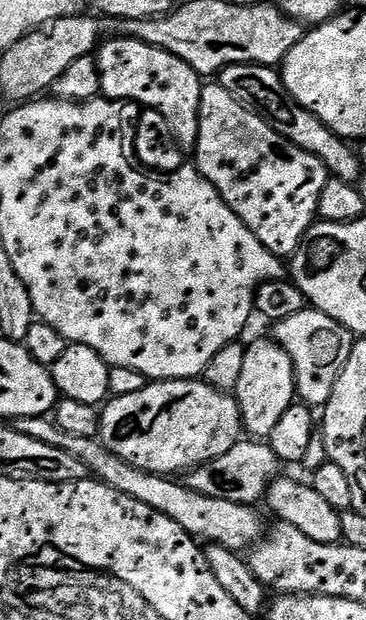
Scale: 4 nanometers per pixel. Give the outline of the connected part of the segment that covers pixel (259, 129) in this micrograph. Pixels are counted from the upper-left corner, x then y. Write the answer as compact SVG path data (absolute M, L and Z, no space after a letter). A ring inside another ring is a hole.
M219 84L205 85L200 91L194 157L196 169L214 184L234 216L270 253L281 260L291 259L318 218L318 200L330 177L322 160L274 132L266 119L238 104Z

